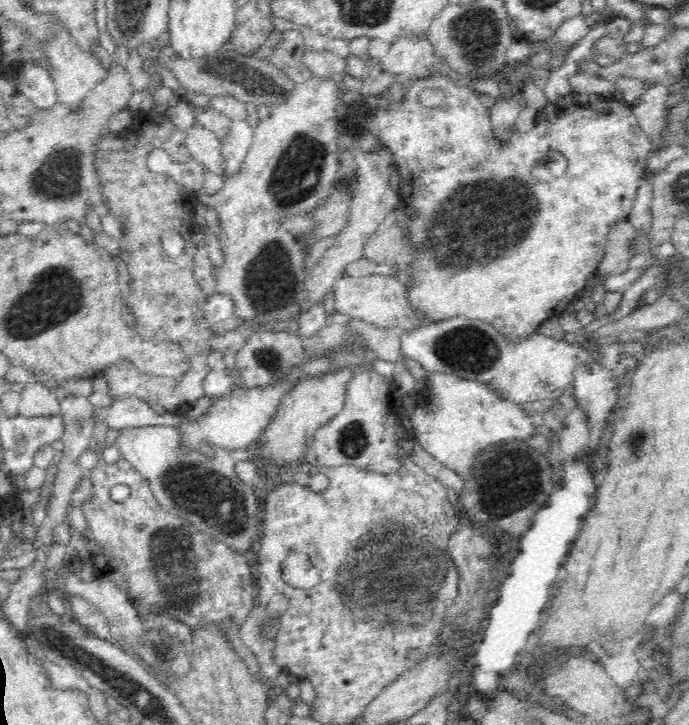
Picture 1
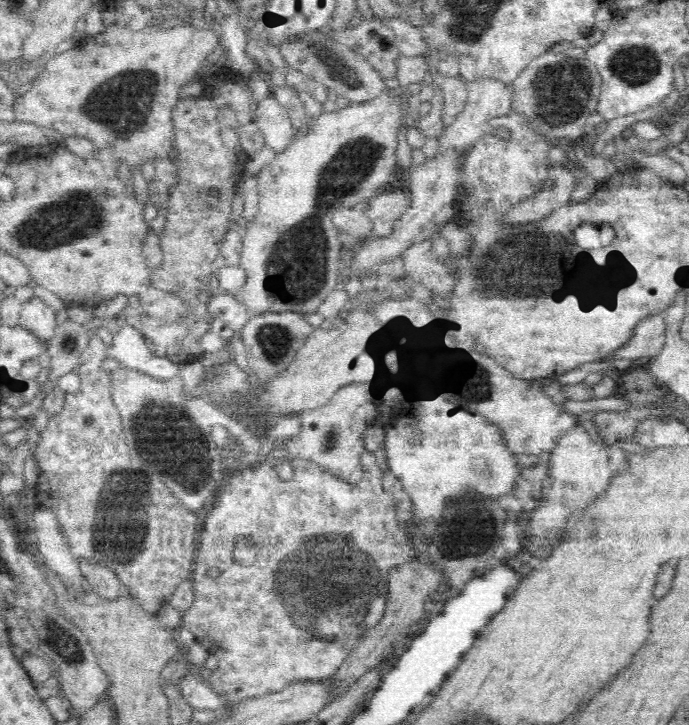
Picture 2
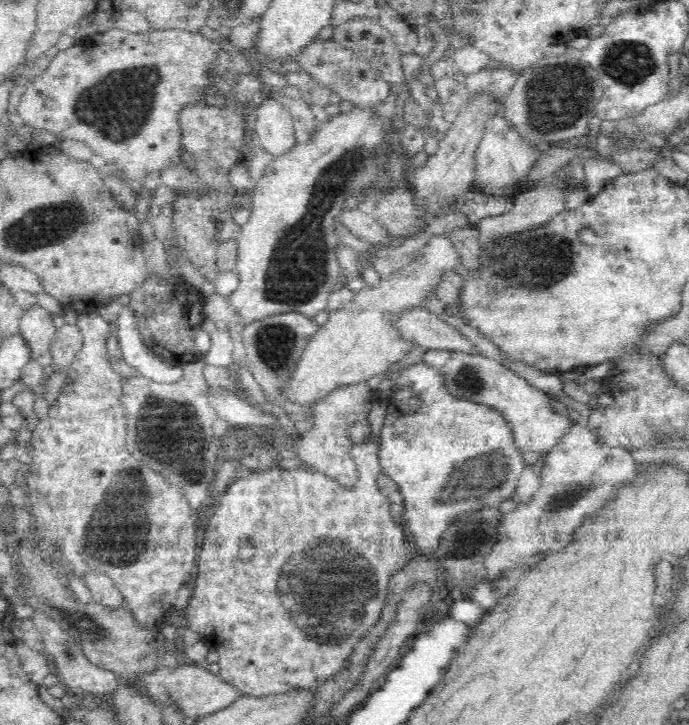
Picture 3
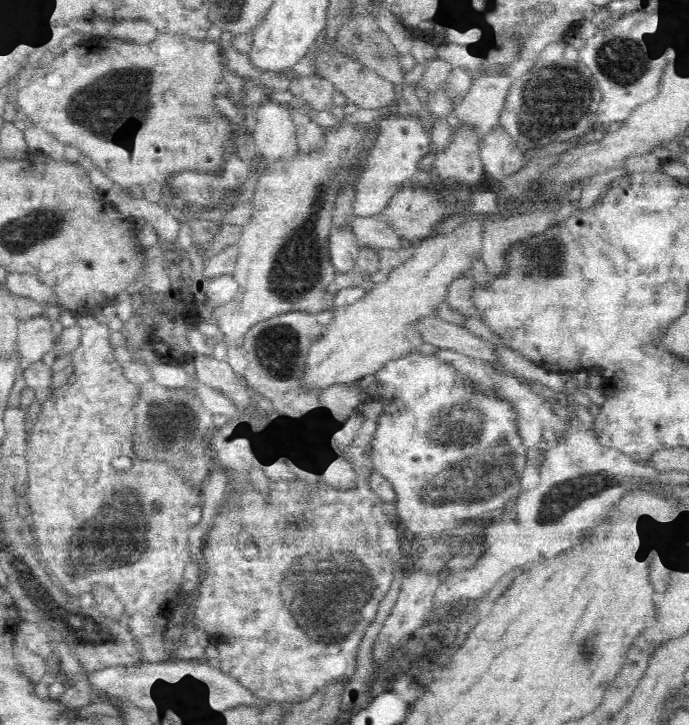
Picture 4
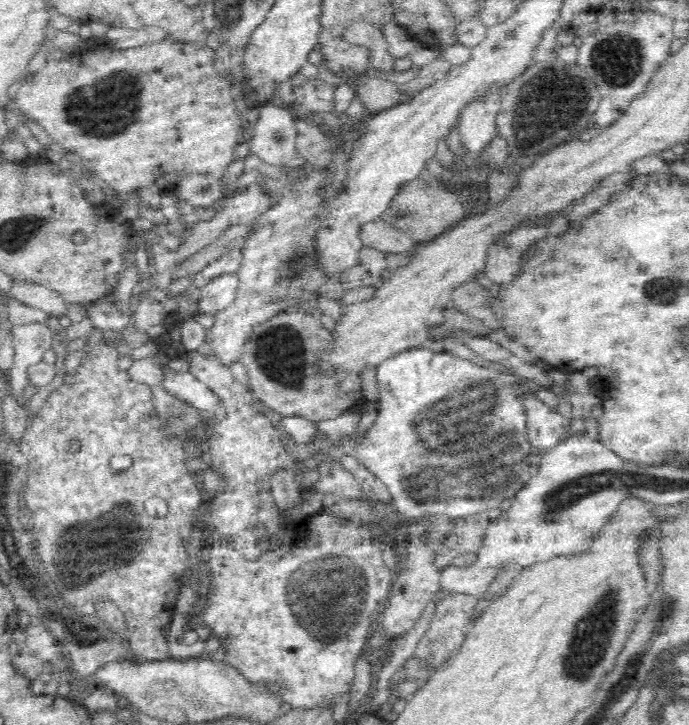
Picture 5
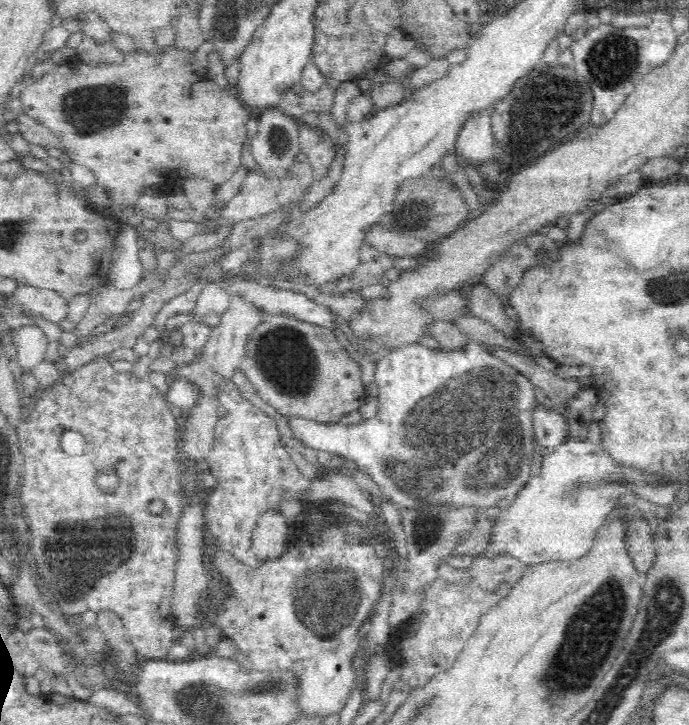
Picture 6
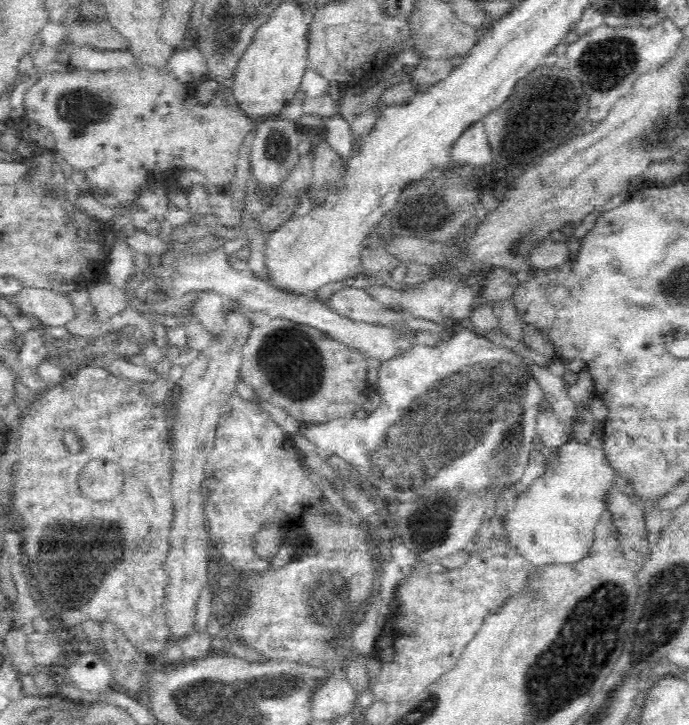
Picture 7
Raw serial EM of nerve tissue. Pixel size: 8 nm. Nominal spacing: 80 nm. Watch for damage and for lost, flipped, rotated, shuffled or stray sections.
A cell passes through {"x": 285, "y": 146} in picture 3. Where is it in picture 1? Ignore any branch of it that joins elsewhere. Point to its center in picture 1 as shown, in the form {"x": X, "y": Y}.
{"x": 202, "y": 146}

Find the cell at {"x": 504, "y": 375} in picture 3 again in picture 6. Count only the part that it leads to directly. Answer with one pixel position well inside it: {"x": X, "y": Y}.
{"x": 551, "y": 430}

